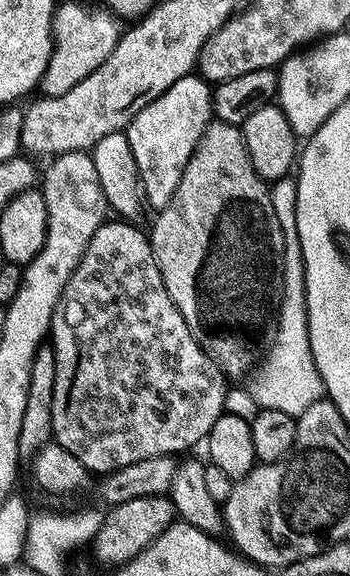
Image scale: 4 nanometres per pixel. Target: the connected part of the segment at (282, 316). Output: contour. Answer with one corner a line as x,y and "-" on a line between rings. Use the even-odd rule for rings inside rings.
292,175
278,178
270,187
275,216
284,236
284,284
281,303
275,320
275,343
272,344
253,384
249,388
252,400
258,409
285,412
300,417
302,412
323,398
325,385
314,364
310,352
309,321
306,316
305,265
302,260
302,245
299,244
298,224
295,221
297,182

